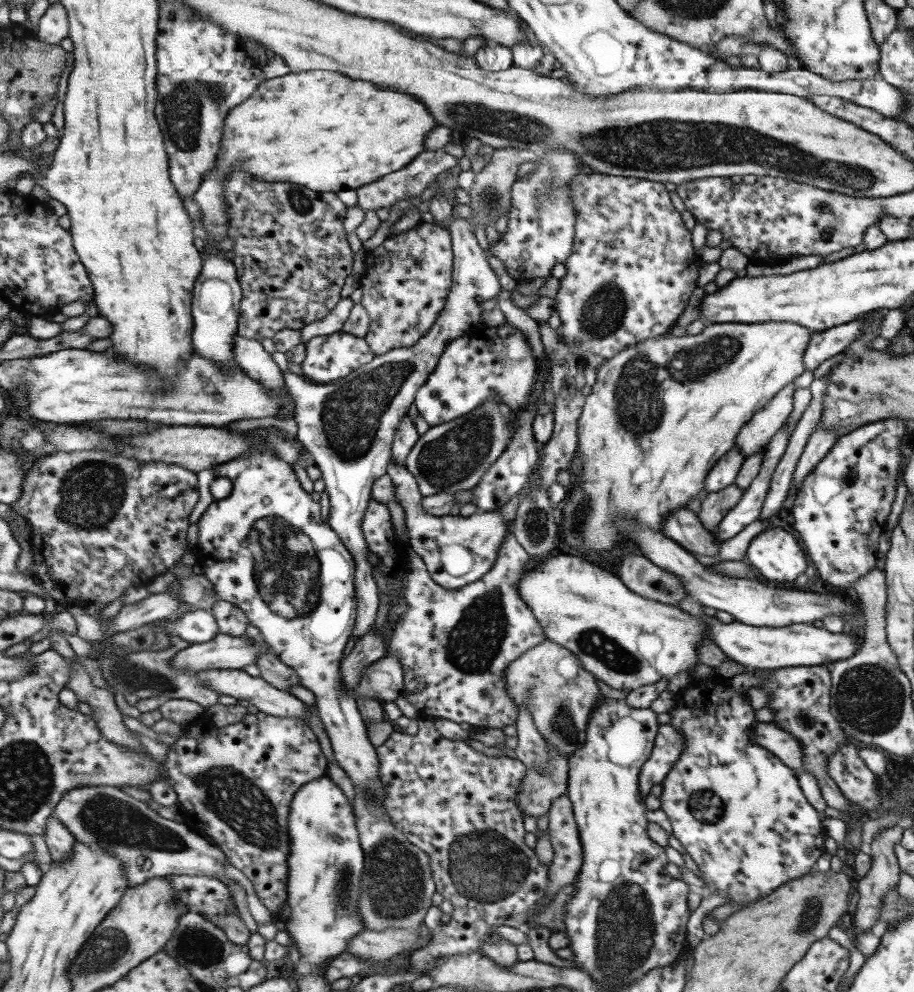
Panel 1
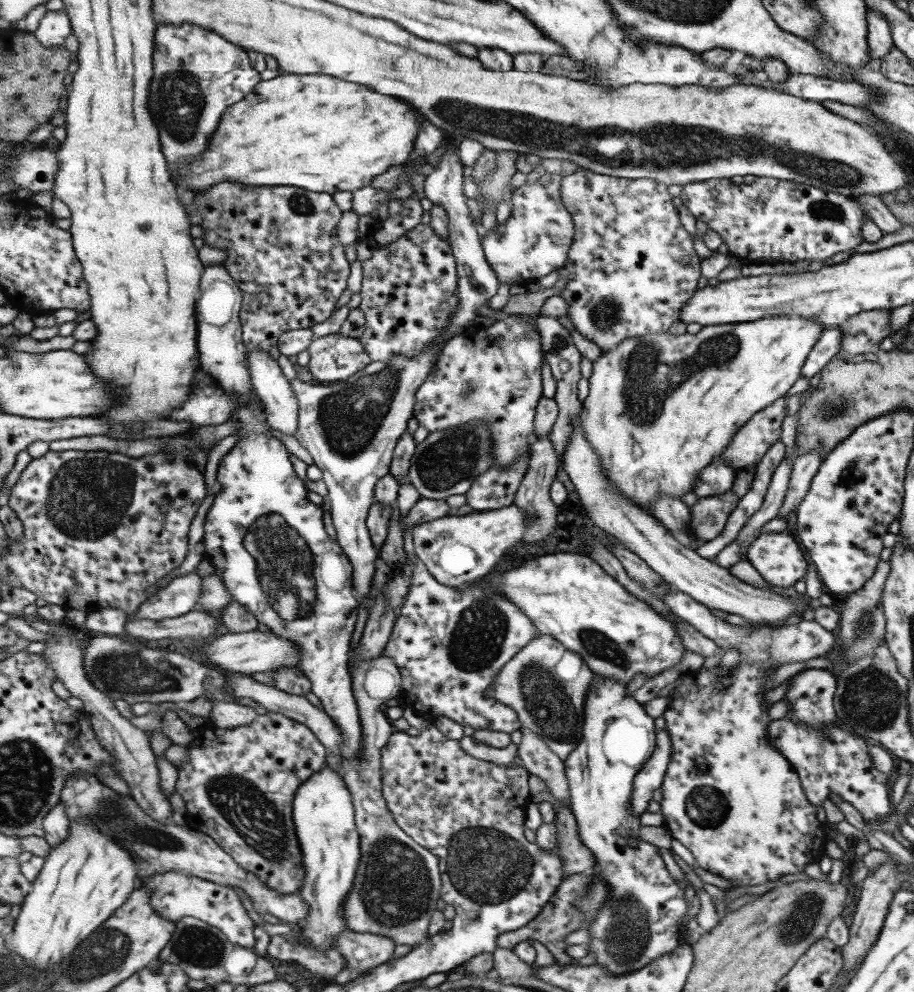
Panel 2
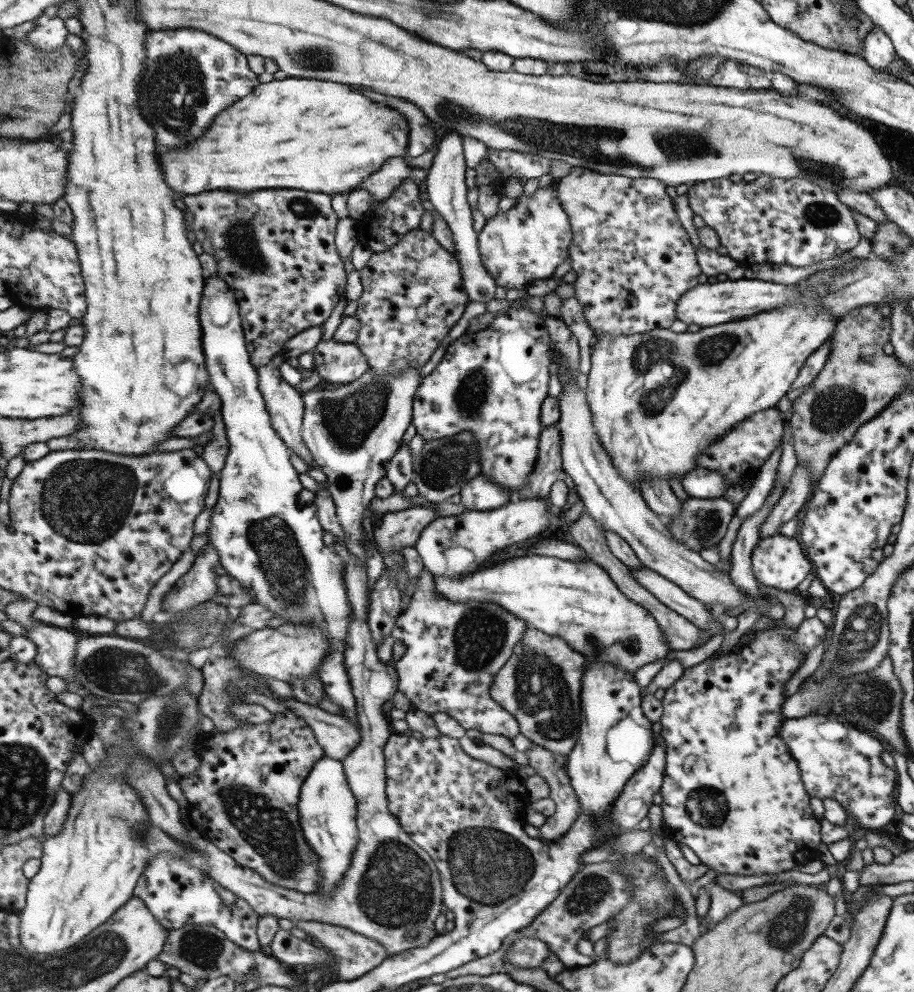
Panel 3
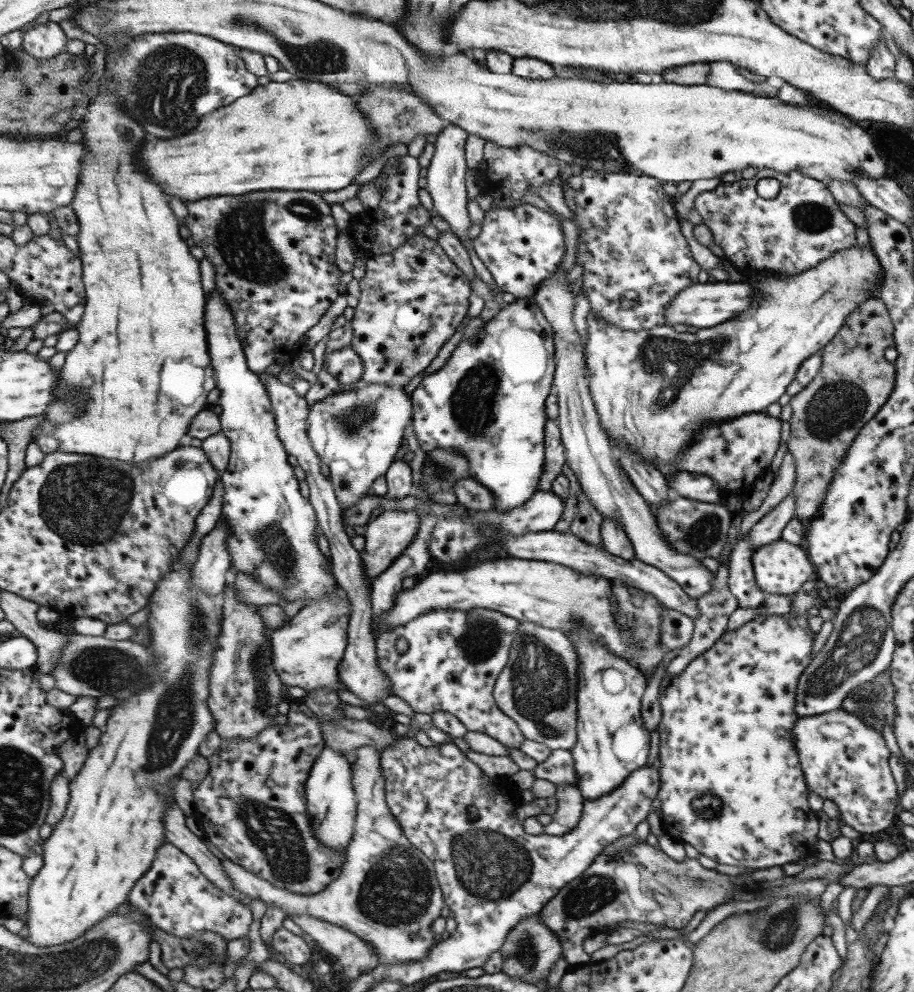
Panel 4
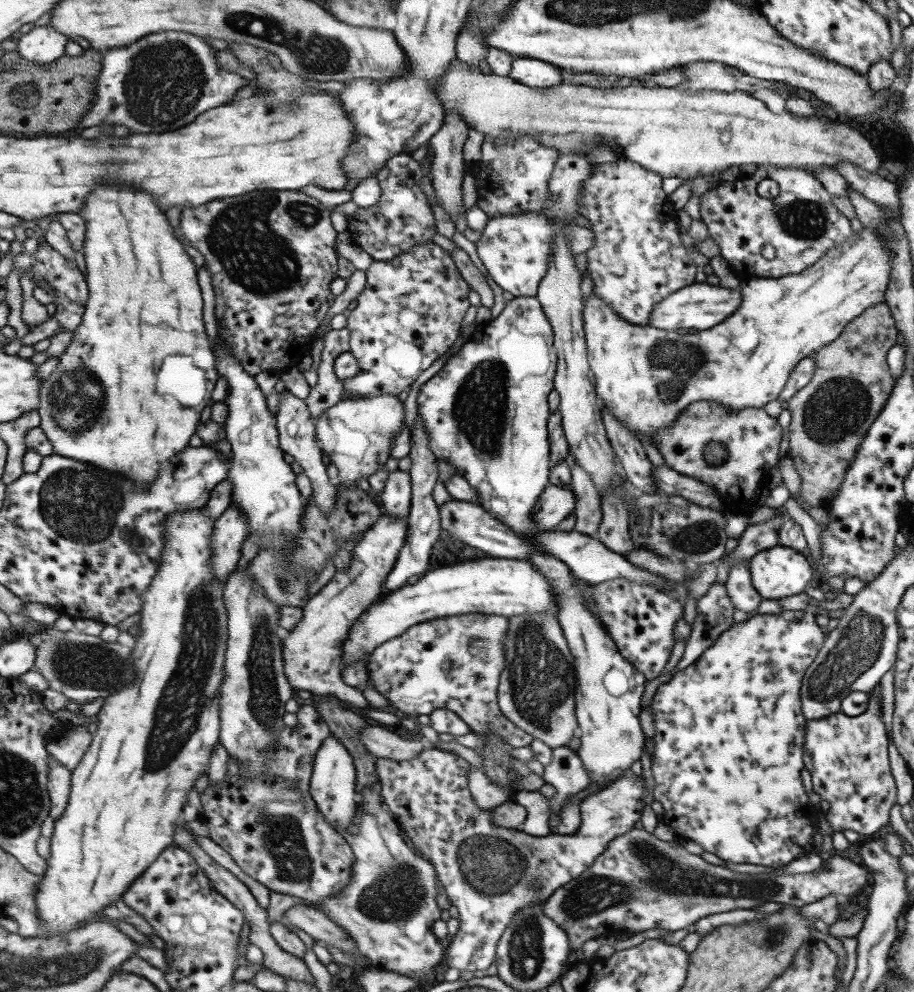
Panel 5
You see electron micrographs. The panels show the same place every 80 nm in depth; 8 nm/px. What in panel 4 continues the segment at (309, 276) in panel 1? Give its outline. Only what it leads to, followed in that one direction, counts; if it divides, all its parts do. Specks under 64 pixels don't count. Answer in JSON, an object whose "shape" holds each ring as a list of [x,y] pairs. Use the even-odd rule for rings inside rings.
{"shape":[[[266,190],[265,192],[251,192],[247,196],[211,196],[211,198],[197,200],[197,202],[187,202],[189,216],[185,222],[185,228],[189,228],[186,235],[191,236],[195,245],[201,247],[205,257],[211,262],[216,273],[216,288],[221,291],[227,304],[231,306],[235,320],[238,324],[239,340],[246,349],[248,363],[251,372],[265,373],[271,364],[287,364],[295,358],[301,356],[302,338],[307,335],[315,326],[321,322],[323,316],[330,311],[330,307],[339,299],[339,286],[341,286],[341,276],[343,272],[338,266],[336,250],[338,247],[337,224],[335,218],[331,216],[331,205],[323,200],[319,193],[311,191],[287,191],[287,190]]]}

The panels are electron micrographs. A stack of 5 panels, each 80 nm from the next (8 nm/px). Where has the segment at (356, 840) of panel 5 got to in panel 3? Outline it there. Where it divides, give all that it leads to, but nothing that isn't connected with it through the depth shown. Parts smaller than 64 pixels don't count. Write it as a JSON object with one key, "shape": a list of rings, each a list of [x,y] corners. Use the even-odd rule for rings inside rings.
{"shape":[[[273,363],[266,364],[263,368],[259,368],[260,377],[260,389],[265,397],[267,408],[271,413],[272,424],[275,430],[282,436],[282,439],[286,442],[286,445],[292,450],[292,452],[307,464],[307,467],[311,469],[311,460],[314,460],[311,451],[308,450],[305,441],[303,440],[303,421],[305,414],[305,401],[303,395],[296,389],[296,387],[287,384],[279,372],[279,368],[275,368]],[[327,483],[324,491],[316,491],[314,494],[316,495],[315,504],[318,506],[319,520],[322,522],[326,532],[335,536],[335,542],[332,546],[346,562],[346,587],[348,588],[351,602],[354,604],[354,620],[350,624],[350,634],[348,634],[346,667],[358,704],[358,722],[363,727],[363,742],[347,758],[343,759],[347,772],[347,781],[350,782],[351,789],[358,800],[360,841],[357,844],[357,849],[355,849],[353,863],[351,863],[352,867],[347,871],[341,884],[338,884],[338,888],[334,888],[332,892],[325,892],[325,896],[323,896],[321,892],[307,894],[283,888],[265,880],[252,868],[245,868],[239,865],[231,856],[217,848],[211,839],[205,838],[197,828],[187,828],[188,840],[190,840],[191,845],[195,845],[195,850],[193,848],[189,850],[185,844],[181,844],[181,841],[178,842],[173,835],[166,833],[152,822],[148,826],[146,843],[147,847],[149,847],[149,855],[151,855],[150,863],[153,863],[159,857],[159,853],[173,853],[173,855],[193,863],[192,865],[195,868],[200,868],[207,876],[213,877],[219,884],[231,889],[237,896],[243,897],[261,917],[274,914],[279,918],[287,918],[287,920],[294,923],[305,920],[342,926],[382,942],[388,948],[390,957],[391,955],[426,945],[432,939],[442,934],[441,931],[437,932],[435,930],[435,918],[441,914],[441,906],[444,904],[442,877],[435,860],[416,844],[410,837],[410,834],[403,828],[398,817],[391,812],[390,801],[386,794],[387,776],[384,750],[389,740],[393,737],[394,732],[391,724],[387,722],[385,714],[383,714],[383,704],[389,702],[395,696],[395,692],[398,691],[399,675],[393,663],[383,662],[378,655],[378,647],[374,643],[369,626],[370,597],[367,596],[367,592],[369,592],[369,586],[367,586],[369,578],[367,578],[367,572],[362,562],[352,552],[349,552],[349,549],[346,547],[346,536],[343,532],[341,521],[339,521],[337,505],[328,489]]]}

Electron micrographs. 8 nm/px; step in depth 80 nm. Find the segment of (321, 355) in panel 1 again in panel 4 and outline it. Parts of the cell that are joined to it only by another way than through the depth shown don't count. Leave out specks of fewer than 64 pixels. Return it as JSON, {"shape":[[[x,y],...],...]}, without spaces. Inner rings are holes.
{"shape":[[[352,345],[340,348],[323,355],[323,363],[326,362],[329,373],[336,377],[345,387],[358,384],[365,375],[363,359]]]}

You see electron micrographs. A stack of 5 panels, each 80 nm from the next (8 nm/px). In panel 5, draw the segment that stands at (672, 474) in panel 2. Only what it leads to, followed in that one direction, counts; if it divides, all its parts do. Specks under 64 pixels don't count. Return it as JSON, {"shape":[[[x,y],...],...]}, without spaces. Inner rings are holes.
{"shape":[[[862,227],[858,234],[851,232],[847,241],[829,249],[823,256],[819,256],[818,260],[811,264],[811,267],[805,268],[802,272],[793,275],[783,276],[777,279],[771,278],[755,278],[749,280],[741,286],[741,303],[727,319],[716,324],[707,330],[696,331],[695,333],[677,334],[675,331],[663,330],[660,328],[647,326],[637,326],[636,324],[629,324],[626,320],[621,319],[613,309],[593,295],[593,292],[583,303],[582,307],[582,327],[584,330],[584,343],[586,346],[587,362],[589,363],[589,371],[591,379],[593,380],[594,391],[599,404],[606,408],[621,424],[627,427],[627,430],[636,438],[645,438],[650,440],[654,434],[658,434],[658,430],[668,428],[670,424],[680,415],[680,412],[686,410],[693,402],[700,400],[712,400],[720,404],[726,410],[743,410],[744,408],[762,408],[778,398],[778,394],[787,381],[787,376],[791,374],[797,364],[802,358],[812,356],[812,354],[822,346],[829,344],[835,340],[842,328],[850,321],[859,316],[863,310],[871,307],[871,304],[881,304],[885,300],[885,292],[887,284],[889,284],[889,276],[891,276],[891,251],[889,251],[890,237],[879,235],[873,230]]]}

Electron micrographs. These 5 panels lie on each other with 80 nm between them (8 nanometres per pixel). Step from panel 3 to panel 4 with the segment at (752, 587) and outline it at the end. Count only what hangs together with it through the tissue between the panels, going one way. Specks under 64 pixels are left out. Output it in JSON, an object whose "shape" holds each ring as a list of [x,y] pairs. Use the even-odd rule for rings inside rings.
{"shape":[[[745,534],[735,542],[727,558],[726,583],[739,608],[755,608],[765,597],[765,593],[755,584],[751,555],[750,540]]]}

